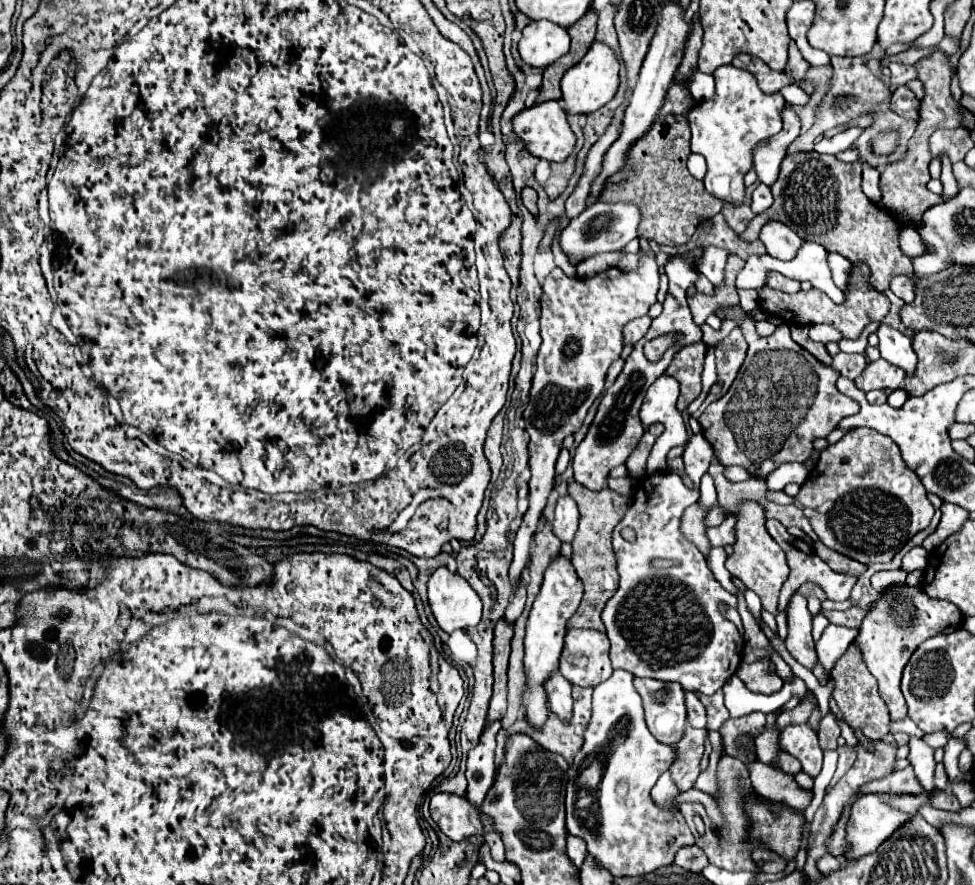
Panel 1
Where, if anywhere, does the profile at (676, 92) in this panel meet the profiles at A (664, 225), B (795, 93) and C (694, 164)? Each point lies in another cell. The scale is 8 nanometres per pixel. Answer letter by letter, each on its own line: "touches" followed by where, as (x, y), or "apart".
A: touches (671, 113)
B: apart
C: apart

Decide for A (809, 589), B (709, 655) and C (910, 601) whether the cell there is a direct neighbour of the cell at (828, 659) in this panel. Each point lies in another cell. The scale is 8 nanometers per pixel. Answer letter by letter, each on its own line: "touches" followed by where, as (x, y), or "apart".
A: apart
B: apart
C: touches (855, 636)

